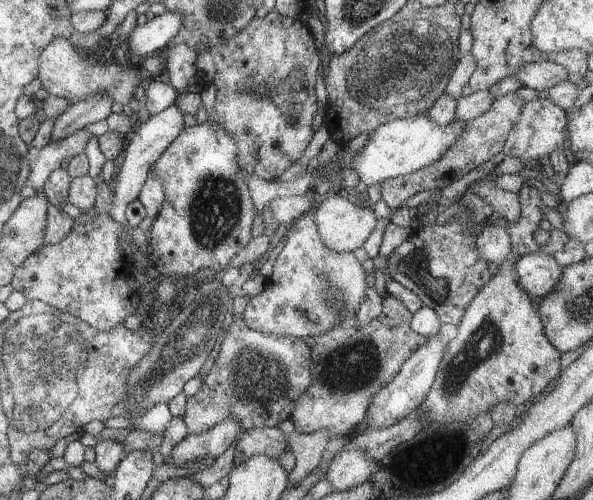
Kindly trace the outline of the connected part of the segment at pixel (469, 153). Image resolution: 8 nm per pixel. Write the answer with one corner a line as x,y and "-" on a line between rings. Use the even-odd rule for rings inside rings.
508,92
505,96
499,96
484,114
466,121
463,133
441,159
438,159
430,166
411,172
409,175
387,178
385,181
382,181
381,187
383,191
381,199
394,210
416,193
437,188
442,189
452,181
461,179
469,171
477,169
479,165
487,163
494,155
504,151
504,143
508,138
508,133
517,123
525,104
526,102
517,92

